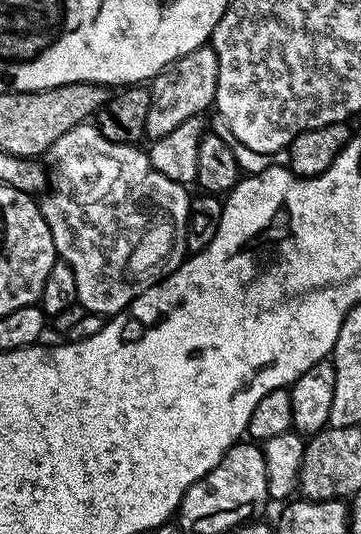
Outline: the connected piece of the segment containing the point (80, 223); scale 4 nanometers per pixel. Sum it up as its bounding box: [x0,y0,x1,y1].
[39,123,191,315]

